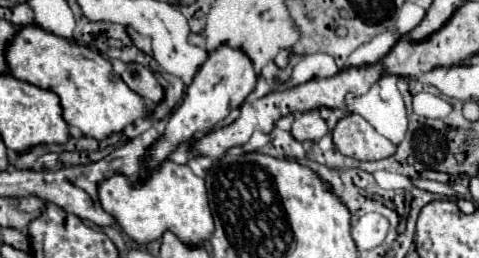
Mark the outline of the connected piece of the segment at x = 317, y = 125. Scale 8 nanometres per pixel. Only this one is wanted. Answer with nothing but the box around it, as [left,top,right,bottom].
[291,111,327,141]

